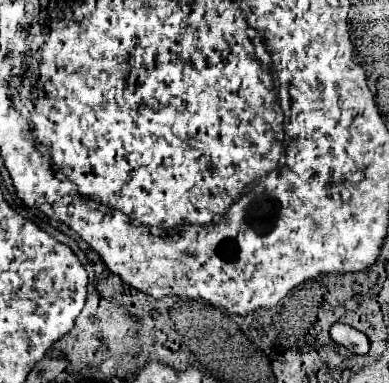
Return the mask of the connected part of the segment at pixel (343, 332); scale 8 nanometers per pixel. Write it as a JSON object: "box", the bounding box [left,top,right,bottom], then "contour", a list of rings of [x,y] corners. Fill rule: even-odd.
{"box":[330,324,370,354],"contour":[[[334,324],[330,330],[330,336],[336,344],[348,348],[354,354],[366,354],[370,350],[370,342],[366,338],[366,334],[358,332],[356,328],[348,326],[348,324]]]}

